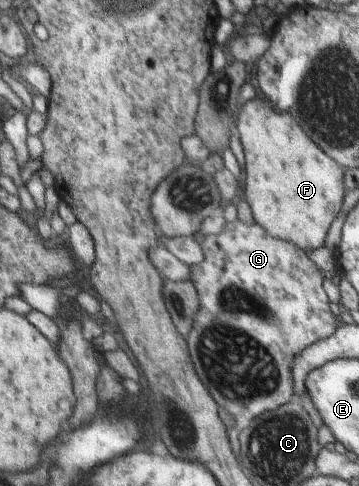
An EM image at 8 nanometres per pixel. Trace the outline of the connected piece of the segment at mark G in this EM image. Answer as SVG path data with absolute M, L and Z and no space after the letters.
M235 218L226 221L219 234L205 235L200 247L203 260L189 266L189 280L197 293L197 310L185 335L188 352L209 397L217 398L217 406L231 419L239 420L239 428L243 428L251 418L298 401L293 387L295 359L309 345L331 336L343 323L338 321L339 313L335 304L329 302L329 294L325 294L325 272L293 242L285 242L257 224L247 226Z

